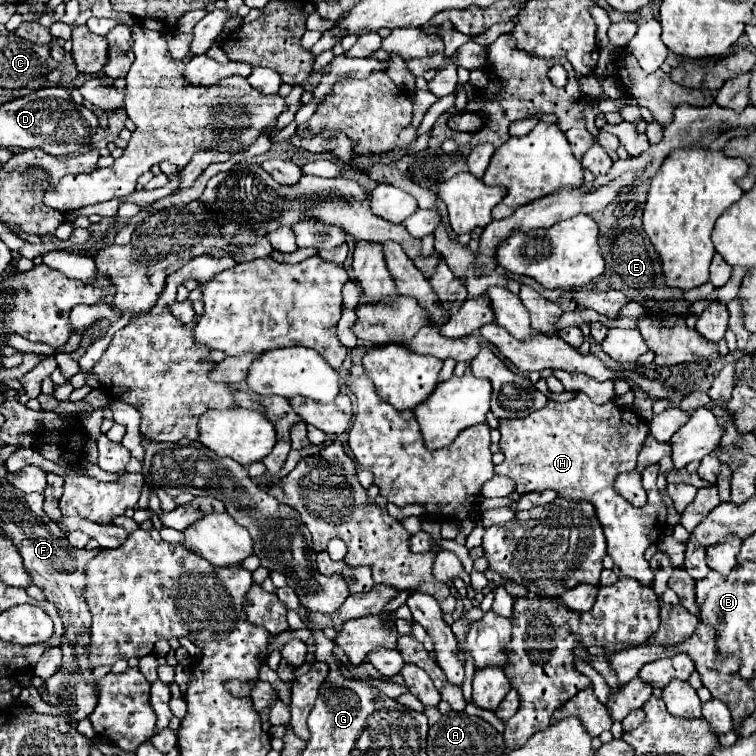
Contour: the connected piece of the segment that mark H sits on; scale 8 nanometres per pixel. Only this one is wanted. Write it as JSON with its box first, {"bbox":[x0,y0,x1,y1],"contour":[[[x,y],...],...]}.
{"bbox":[496,391,668,585],"contour":[[[578,391],[574,399],[564,403],[548,401],[546,407],[524,419],[502,419],[498,431],[502,435],[500,447],[506,455],[506,459],[496,465],[498,475],[512,477],[518,493],[554,489],[564,499],[592,503],[608,541],[608,555],[614,559],[620,575],[638,579],[642,585],[652,585],[654,575],[644,553],[652,543],[660,541],[666,531],[668,513],[658,497],[658,463],[642,471],[644,489],[648,493],[644,507],[624,503],[624,497],[614,491],[616,475],[636,467],[638,453],[650,433],[648,423],[632,409],[622,409],[612,401],[596,405],[586,393]]]}

